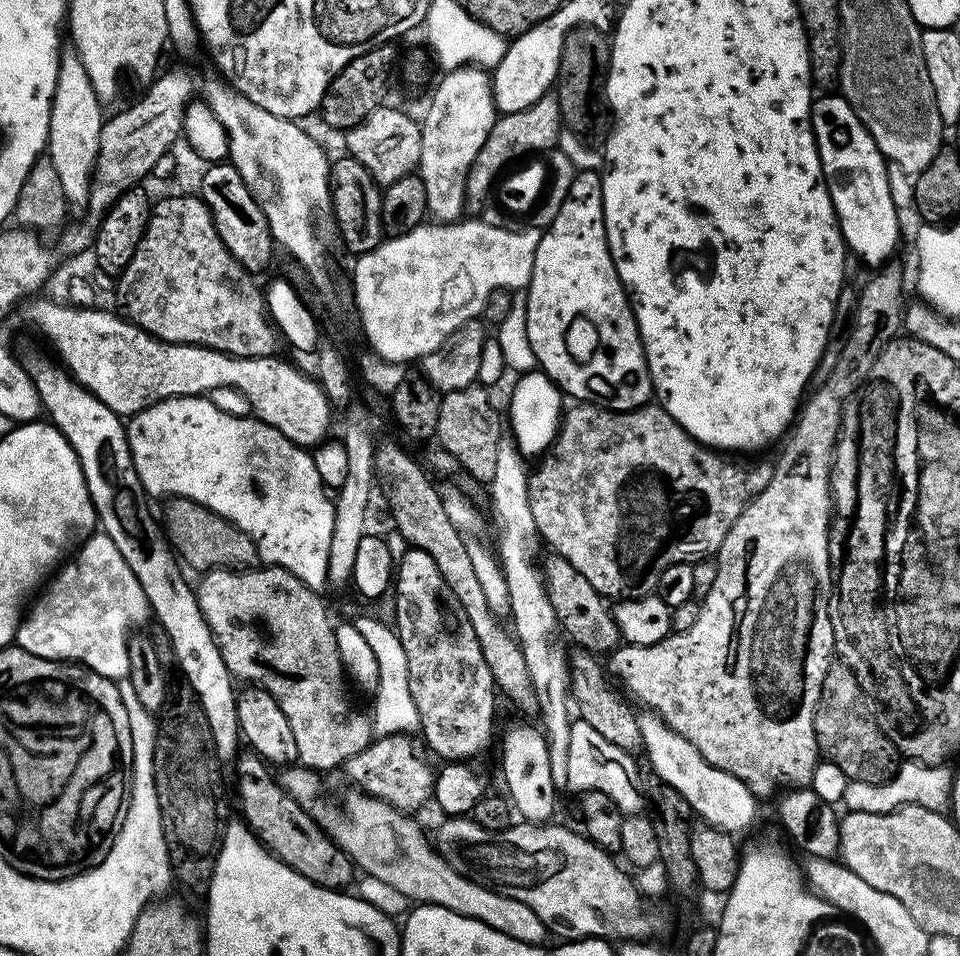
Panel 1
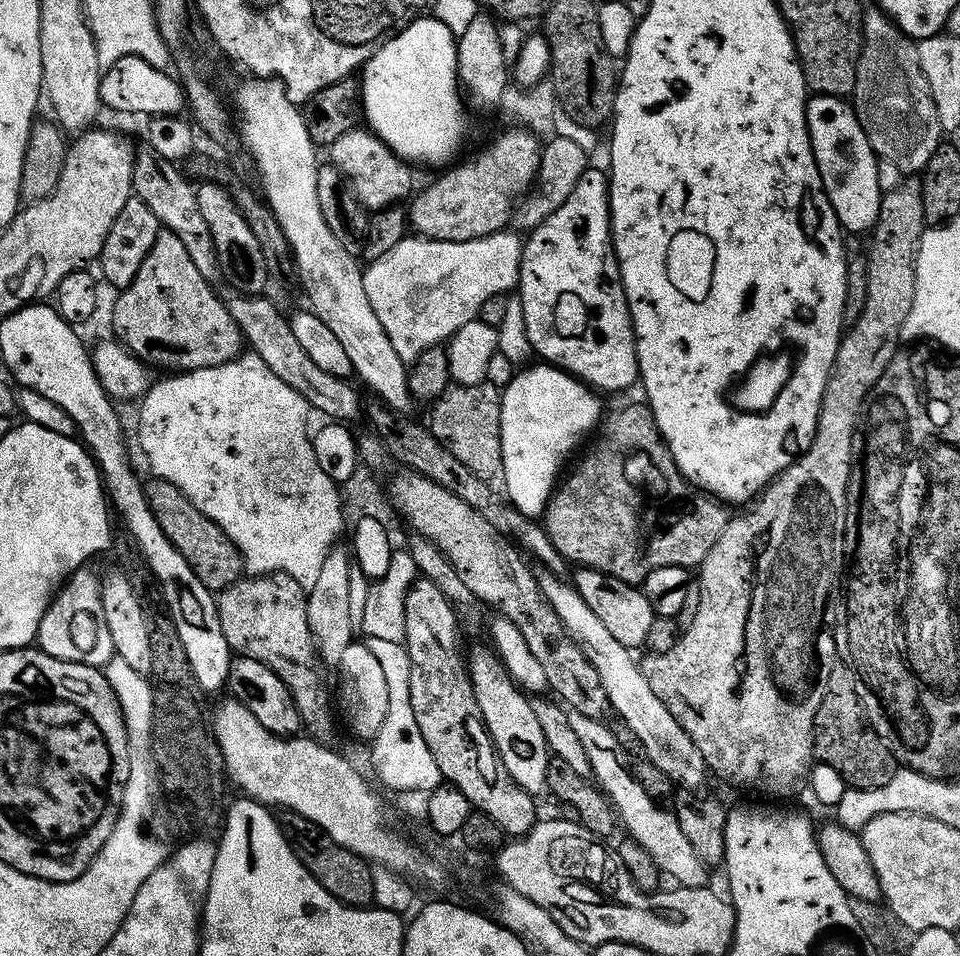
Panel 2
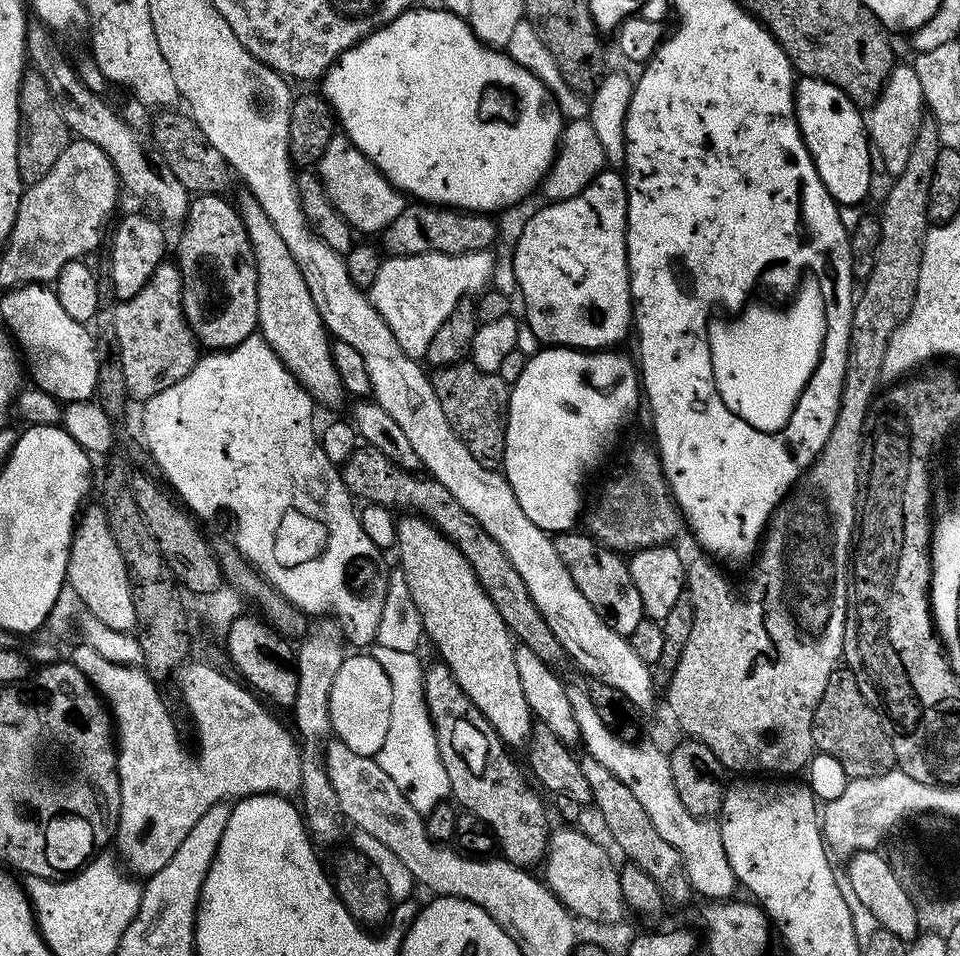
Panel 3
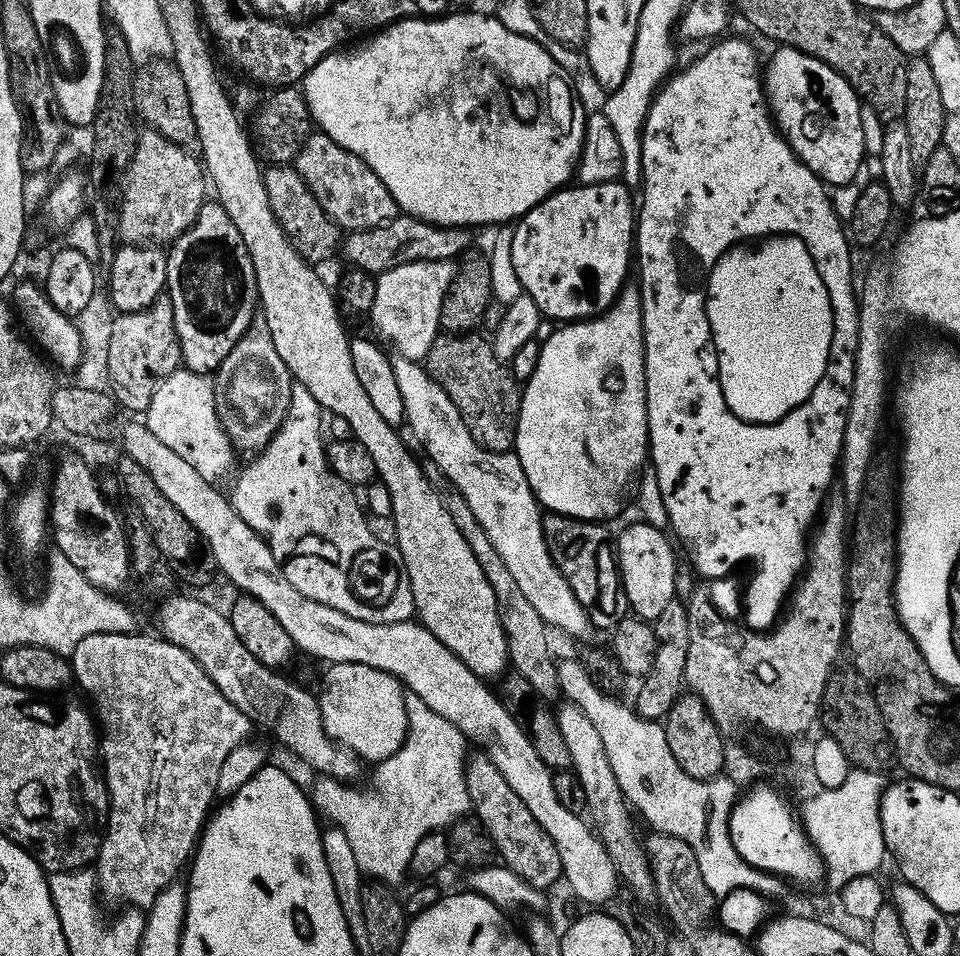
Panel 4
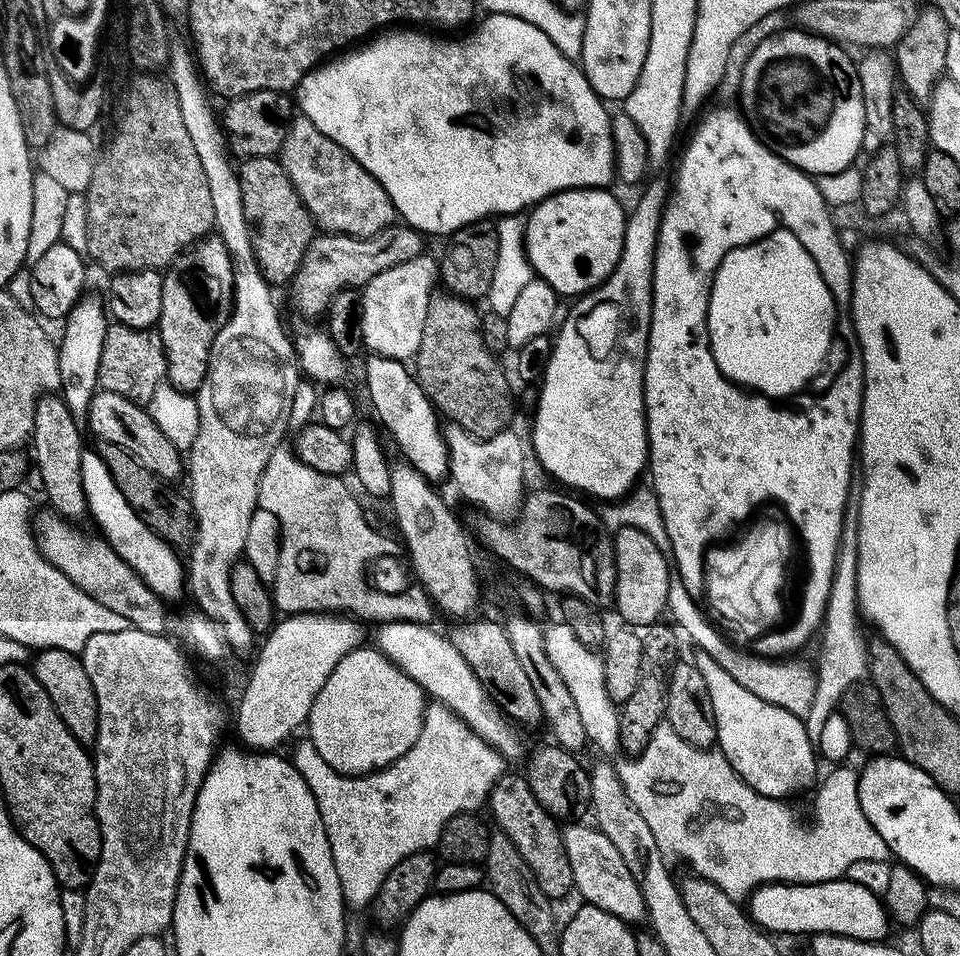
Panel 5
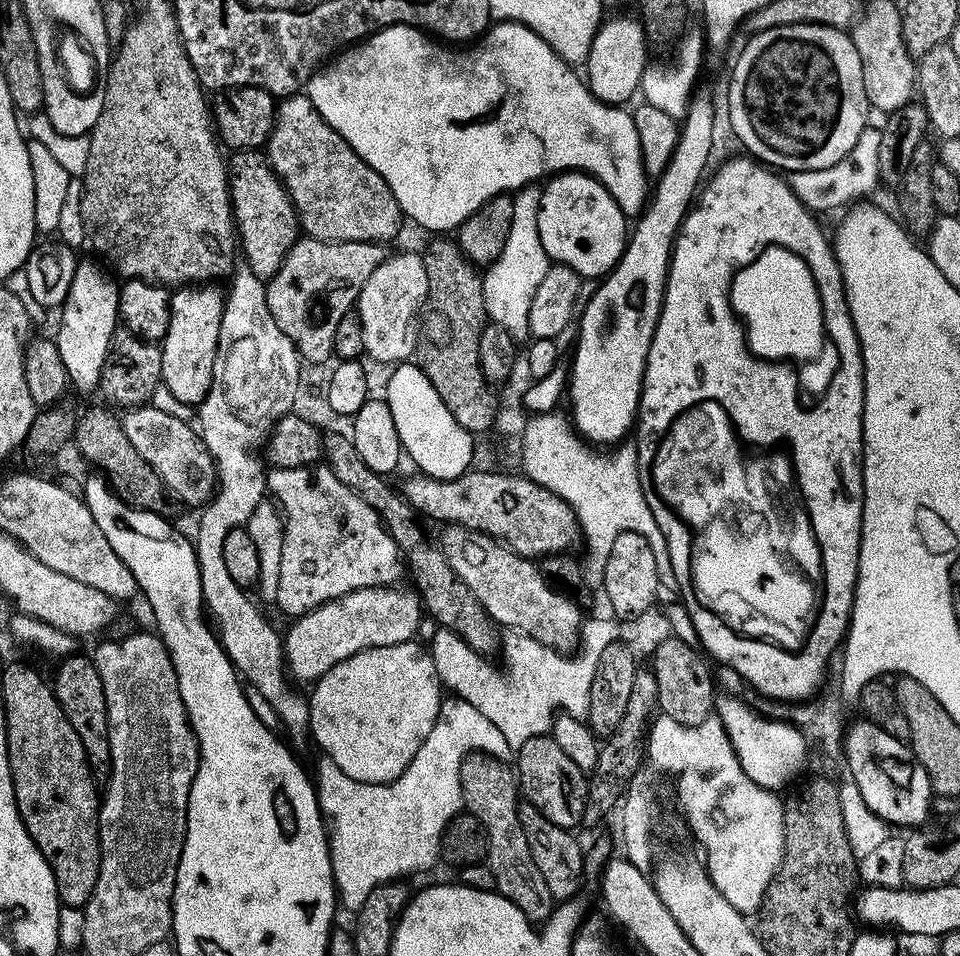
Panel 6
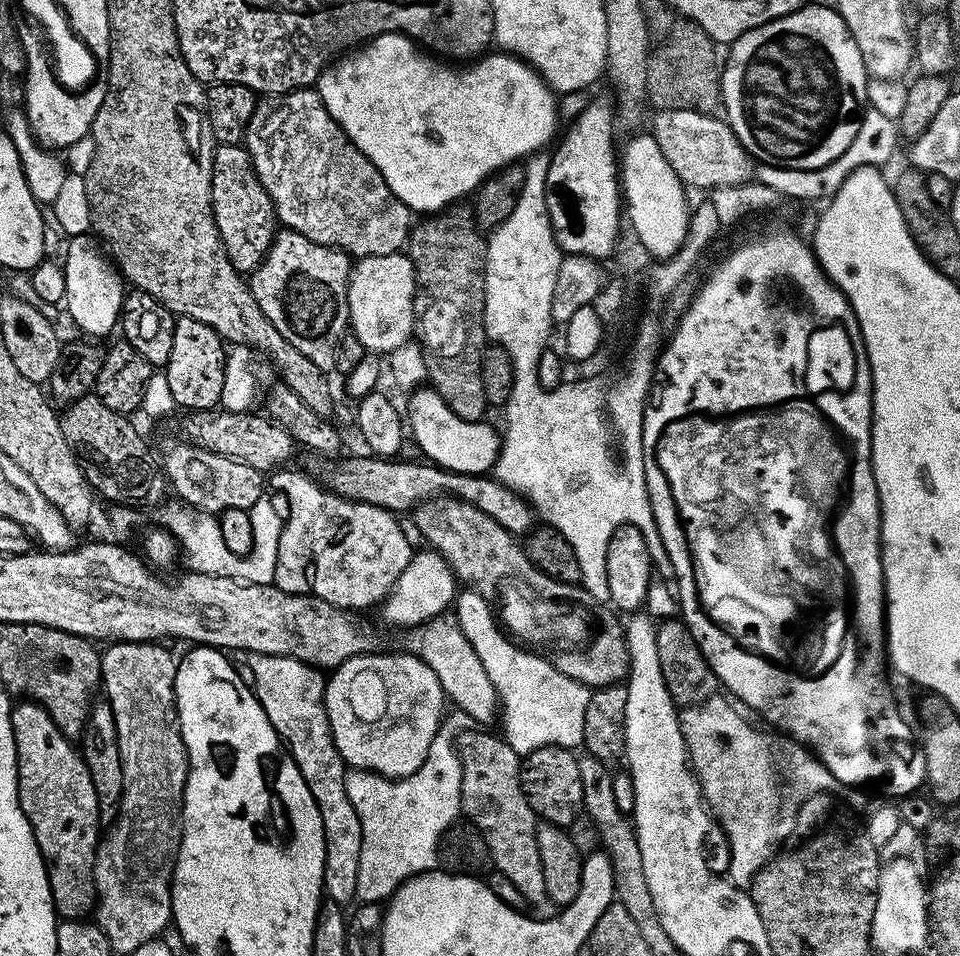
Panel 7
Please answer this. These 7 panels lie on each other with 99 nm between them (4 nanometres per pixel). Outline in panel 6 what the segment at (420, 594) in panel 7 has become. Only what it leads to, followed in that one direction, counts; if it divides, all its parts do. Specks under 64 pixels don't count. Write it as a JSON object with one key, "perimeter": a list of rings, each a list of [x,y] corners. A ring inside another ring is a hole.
{"perimeter":[[[411,587],[359,588],[339,600],[328,600],[311,612],[293,619],[292,629],[282,636],[286,668],[297,681],[315,682],[332,667],[367,648],[398,646],[412,640],[420,628],[422,601]]]}

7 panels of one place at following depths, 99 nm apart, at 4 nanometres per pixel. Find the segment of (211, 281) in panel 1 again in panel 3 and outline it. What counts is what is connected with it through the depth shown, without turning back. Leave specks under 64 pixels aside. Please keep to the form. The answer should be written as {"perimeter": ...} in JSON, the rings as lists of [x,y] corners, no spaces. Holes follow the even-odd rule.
{"perimeter":[[[165,262],[154,270],[150,282],[134,294],[134,298],[115,305],[115,333],[122,352],[122,371],[125,390],[136,402],[149,400],[154,394],[182,382],[194,370],[202,355],[198,337],[184,315],[184,287],[180,270],[175,263]]]}

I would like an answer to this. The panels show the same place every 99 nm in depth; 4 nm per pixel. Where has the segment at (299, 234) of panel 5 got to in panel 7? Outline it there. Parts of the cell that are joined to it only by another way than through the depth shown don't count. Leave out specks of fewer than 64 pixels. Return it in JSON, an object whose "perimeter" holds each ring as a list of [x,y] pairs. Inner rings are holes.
{"perimeter":[[[243,143],[217,144],[213,151],[212,213],[234,270],[251,274],[264,261],[278,231],[278,221],[272,199],[266,194]]]}

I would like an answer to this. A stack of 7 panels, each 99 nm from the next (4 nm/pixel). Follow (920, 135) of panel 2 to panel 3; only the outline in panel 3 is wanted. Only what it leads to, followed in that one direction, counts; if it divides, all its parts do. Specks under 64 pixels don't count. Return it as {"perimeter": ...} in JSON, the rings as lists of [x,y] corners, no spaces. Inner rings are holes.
{"perimeter":[[[897,63],[881,90],[880,96],[866,112],[866,127],[871,147],[882,154],[882,162],[886,162],[886,173],[894,178],[906,170],[906,161],[910,159],[910,150],[914,146],[914,138],[920,133],[920,125],[926,120],[926,105],[922,94],[922,82],[918,82],[918,74],[911,63]]]}

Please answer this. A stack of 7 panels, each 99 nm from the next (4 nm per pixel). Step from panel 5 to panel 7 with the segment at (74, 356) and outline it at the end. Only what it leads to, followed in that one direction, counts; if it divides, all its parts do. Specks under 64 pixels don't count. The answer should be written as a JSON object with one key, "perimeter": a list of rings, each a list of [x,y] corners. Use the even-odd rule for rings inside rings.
{"perimeter":[[[91,233],[71,237],[65,245],[63,256],[62,267],[66,278],[64,307],[75,324],[90,335],[87,337],[106,335],[117,327],[121,306],[124,304],[126,284],[123,276]]]}

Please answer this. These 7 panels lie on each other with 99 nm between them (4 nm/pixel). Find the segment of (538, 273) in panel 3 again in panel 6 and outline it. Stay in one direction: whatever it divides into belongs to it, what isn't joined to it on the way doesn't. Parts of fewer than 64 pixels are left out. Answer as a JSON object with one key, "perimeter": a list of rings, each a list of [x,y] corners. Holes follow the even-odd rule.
{"perimeter":[[[561,172],[543,185],[538,206],[538,238],[542,238],[542,250],[546,250],[552,264],[565,264],[582,278],[603,278],[620,261],[629,235],[630,224],[623,210],[595,176]]]}

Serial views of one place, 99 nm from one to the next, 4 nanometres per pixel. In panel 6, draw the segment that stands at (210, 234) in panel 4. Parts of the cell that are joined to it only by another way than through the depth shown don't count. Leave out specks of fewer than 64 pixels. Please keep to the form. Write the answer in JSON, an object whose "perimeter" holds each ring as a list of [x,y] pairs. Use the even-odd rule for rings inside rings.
{"perimeter":[[[180,286],[171,293],[170,326],[159,345],[162,358],[162,386],[178,398],[178,402],[198,406],[210,390],[214,374],[214,354],[218,346],[218,330],[224,313],[225,293],[216,286]]]}

